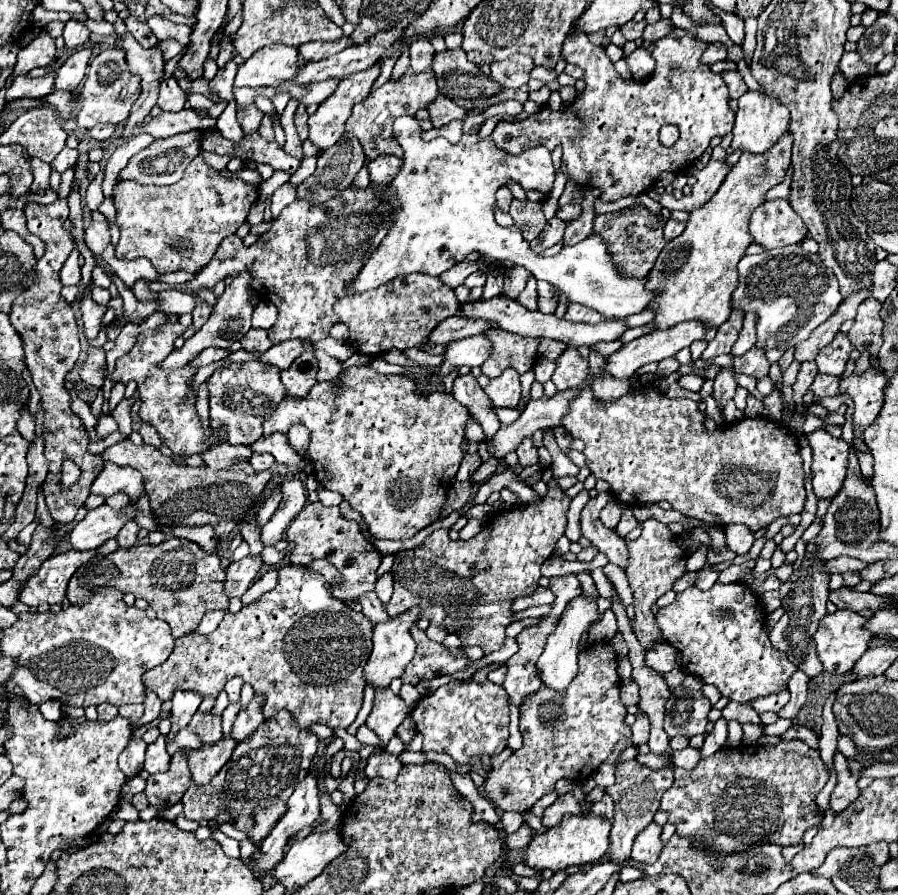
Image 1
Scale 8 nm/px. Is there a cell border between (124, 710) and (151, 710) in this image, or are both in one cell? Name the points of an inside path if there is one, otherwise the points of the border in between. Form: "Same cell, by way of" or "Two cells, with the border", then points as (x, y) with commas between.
Two cells, with the border (132, 725), (136, 725), (143, 718), (143, 704)

